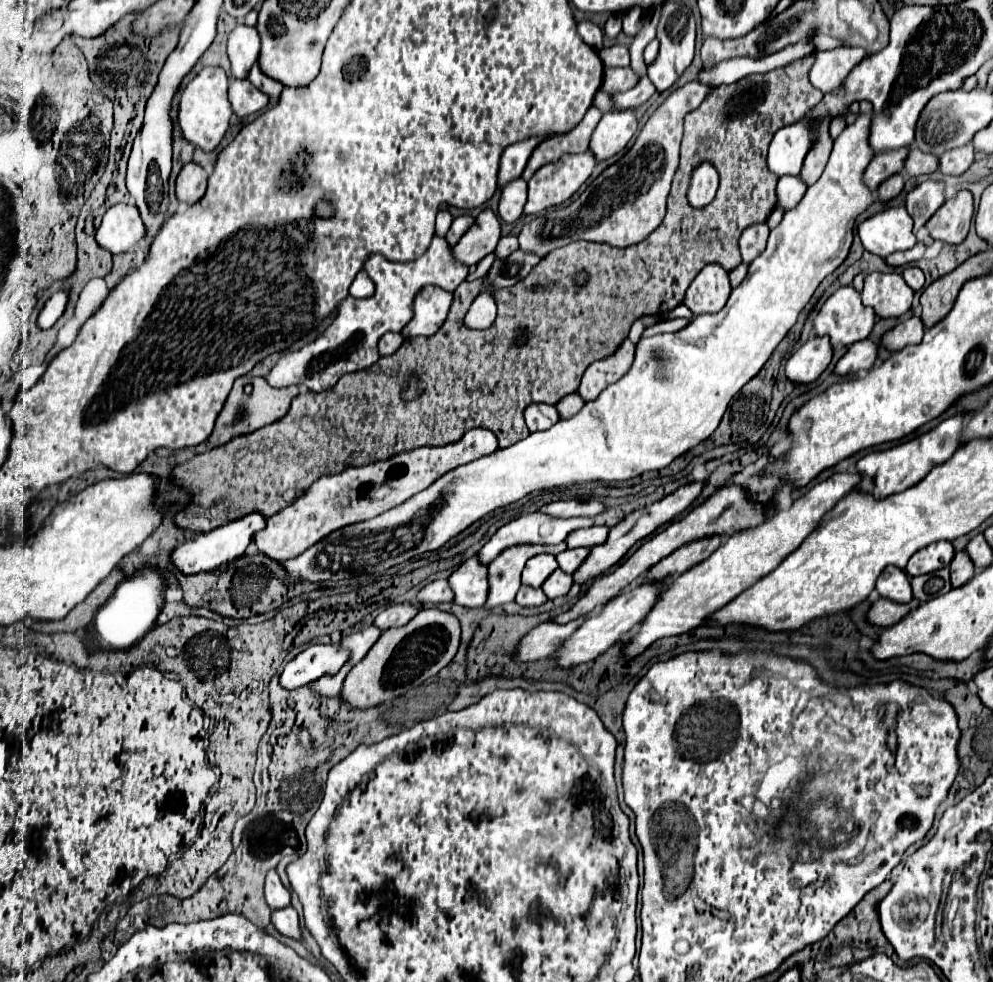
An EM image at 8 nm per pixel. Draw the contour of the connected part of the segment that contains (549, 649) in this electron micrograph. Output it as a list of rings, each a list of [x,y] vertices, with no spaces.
[[[579,617],[571,623],[557,623],[557,621],[545,621],[541,625],[537,625],[535,629],[531,629],[519,643],[519,649],[515,651],[519,661],[537,661],[537,659],[545,659],[557,653],[559,647],[563,647],[565,639],[569,635],[573,635],[573,631],[577,631],[577,627],[581,627],[581,623],[585,621],[585,617]]]

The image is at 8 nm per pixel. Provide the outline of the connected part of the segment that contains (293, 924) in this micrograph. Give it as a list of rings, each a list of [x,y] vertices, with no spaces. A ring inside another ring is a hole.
[[[291,905],[283,907],[281,911],[271,911],[271,923],[275,925],[275,929],[281,935],[287,935],[287,937],[293,937],[293,939],[301,939],[297,911]]]

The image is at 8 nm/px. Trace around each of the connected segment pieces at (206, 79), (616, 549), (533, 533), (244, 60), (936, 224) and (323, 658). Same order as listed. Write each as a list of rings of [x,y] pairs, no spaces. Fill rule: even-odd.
[[[205,67],[183,91],[179,101],[179,125],[183,131],[183,137],[189,139],[193,145],[201,147],[203,151],[213,151],[219,141],[223,139],[229,119],[233,115],[233,109],[229,107],[229,77],[223,67]]]
[[[703,481],[685,483],[685,485],[681,485],[679,489],[675,489],[673,493],[669,493],[669,495],[665,495],[663,499],[655,501],[653,505],[647,505],[647,507],[637,509],[637,511],[633,511],[631,515],[627,515],[619,525],[611,527],[609,539],[607,539],[605,543],[601,543],[601,545],[589,549],[589,559],[585,559],[585,563],[581,563],[581,567],[573,573],[573,581],[583,583],[583,581],[587,581],[587,579],[593,579],[593,577],[603,575],[603,573],[605,573],[609,567],[613,567],[613,565],[615,565],[615,563],[617,563],[617,561],[619,561],[619,559],[621,559],[621,557],[639,541],[639,539],[647,537],[647,535],[653,533],[659,525],[673,521],[677,515],[681,515],[685,509],[689,509],[691,503],[701,495],[701,489],[703,489],[703,487],[705,487]]]
[[[543,513],[521,515],[515,521],[499,527],[493,537],[479,551],[481,563],[489,565],[501,551],[525,543],[561,543],[571,531],[581,527],[591,527],[591,517],[573,517],[573,519],[553,519]]]
[[[237,23],[235,29],[229,33],[227,53],[231,59],[231,71],[235,77],[245,79],[251,65],[259,57],[259,33],[255,27],[245,23]]]
[[[963,189],[957,197],[947,199],[935,215],[927,221],[927,229],[933,239],[941,239],[945,243],[961,243],[969,231],[973,217],[973,195]]]
[[[309,645],[295,655],[283,669],[279,683],[285,689],[297,689],[309,685],[325,673],[337,673],[347,661],[349,651],[337,645]]]

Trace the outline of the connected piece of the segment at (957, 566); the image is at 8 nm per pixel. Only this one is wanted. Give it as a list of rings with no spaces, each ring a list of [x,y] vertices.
[[[965,549],[955,553],[949,569],[951,569],[951,585],[953,587],[961,587],[963,583],[967,583],[975,575],[975,565],[969,559],[969,555],[967,555]]]

